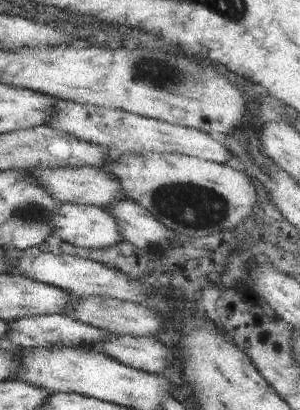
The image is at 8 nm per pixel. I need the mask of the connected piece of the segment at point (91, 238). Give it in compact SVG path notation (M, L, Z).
M63 203L52 224L54 236L80 248L109 249L123 240L115 218L100 207Z

